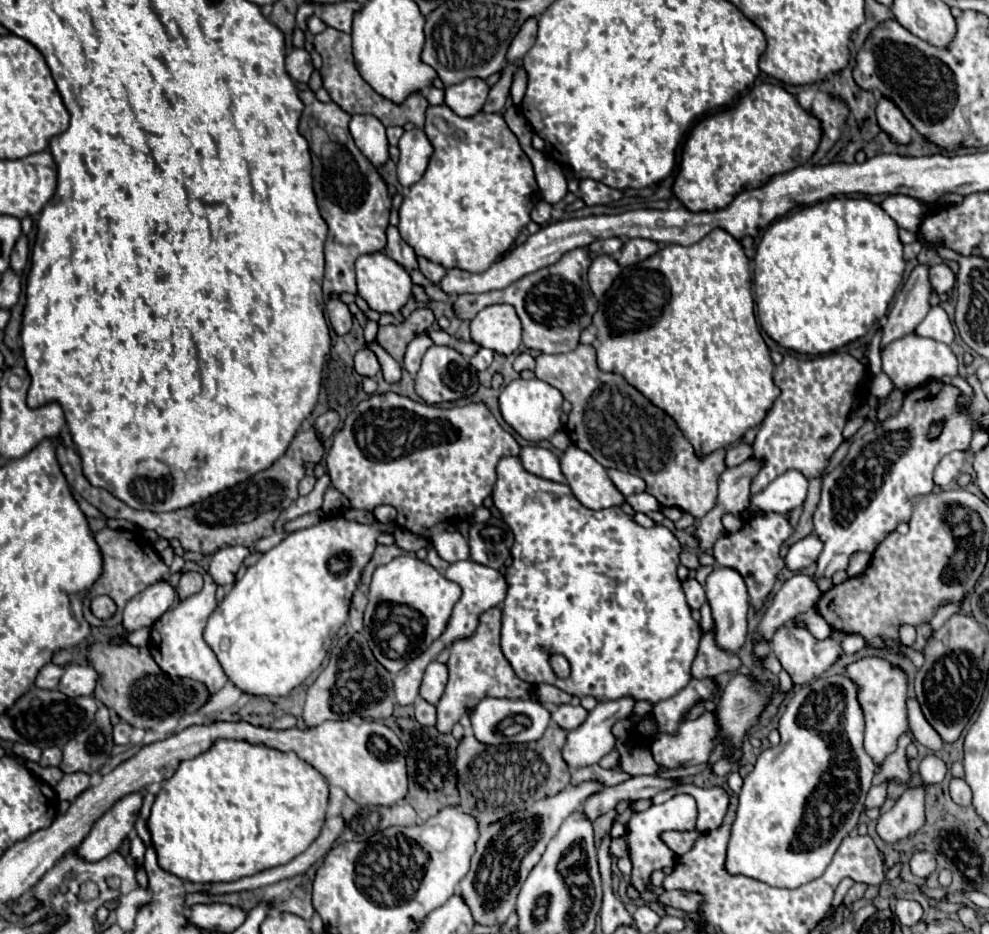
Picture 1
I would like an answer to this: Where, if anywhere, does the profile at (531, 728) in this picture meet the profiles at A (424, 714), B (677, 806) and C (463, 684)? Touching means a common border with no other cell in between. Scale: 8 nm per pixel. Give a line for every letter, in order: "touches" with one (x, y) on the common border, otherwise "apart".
A: apart
B: apart
C: touches (499, 697)

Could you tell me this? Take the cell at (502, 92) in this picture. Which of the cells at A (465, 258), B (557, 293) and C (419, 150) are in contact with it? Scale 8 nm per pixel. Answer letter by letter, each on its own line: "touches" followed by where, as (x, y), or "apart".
A: touches (490, 112)
B: apart
C: apart

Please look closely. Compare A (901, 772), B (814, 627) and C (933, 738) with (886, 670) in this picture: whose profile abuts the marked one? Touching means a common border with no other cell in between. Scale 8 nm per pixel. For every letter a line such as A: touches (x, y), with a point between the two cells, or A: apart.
A: touches (894, 750)
B: apart
C: touches (907, 713)

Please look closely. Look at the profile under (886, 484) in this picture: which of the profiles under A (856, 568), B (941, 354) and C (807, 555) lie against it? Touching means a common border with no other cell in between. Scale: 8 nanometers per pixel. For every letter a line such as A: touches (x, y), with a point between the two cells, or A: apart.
A: touches (856, 552)
B: touches (920, 384)
C: touches (821, 544)

